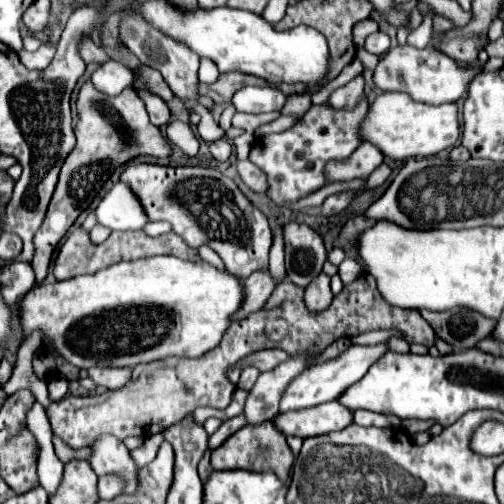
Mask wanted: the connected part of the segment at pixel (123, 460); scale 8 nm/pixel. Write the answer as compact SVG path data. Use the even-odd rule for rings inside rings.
M97 436L91 444L89 444L91 456L89 456L89 464L95 470L97 476L103 474L119 474L127 480L127 488L125 494L133 494L137 488L137 468L135 462L129 456L129 450L125 448L125 444L121 440L117 440L115 436Z

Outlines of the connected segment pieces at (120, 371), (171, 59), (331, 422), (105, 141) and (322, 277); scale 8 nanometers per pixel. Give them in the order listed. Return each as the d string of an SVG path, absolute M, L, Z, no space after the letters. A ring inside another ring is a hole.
M91 368L91 380L99 388L117 390L131 380L131 368Z
M131 14L123 20L121 24L121 40L123 44L139 58L139 62L143 66L155 68L163 74L165 82L169 84L169 88L173 90L173 94L179 100L191 100L197 102L199 96L199 78L197 78L197 70L199 70L199 58L195 58L195 54L191 50L187 50L187 46L163 36L159 30L151 28L139 14Z
M337 402L319 404L313 408L303 408L295 412L285 412L273 418L273 426L285 436L311 438L327 432L335 432L353 424L353 412Z
M87 82L79 92L77 110L79 110L79 124L75 126L77 146L73 148L71 156L67 156L61 168L59 184L51 198L45 222L35 234L35 256L31 260L31 266L35 270L37 282L45 280L53 250L59 244L59 240L65 236L65 232L71 228L77 216L91 204L95 194L109 180L111 172L117 166L125 164L127 160L139 154L149 154L157 158L165 158L171 154L167 140L163 138L161 130L149 122L145 104L131 86L125 88L119 96L107 96L97 92L95 86Z
M319 274L313 284L309 284L305 288L305 306L311 312L321 312L325 308L329 308L329 304L333 302L333 292L329 288L329 276L327 274Z

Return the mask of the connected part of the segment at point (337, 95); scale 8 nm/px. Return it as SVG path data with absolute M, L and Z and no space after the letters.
M359 74L349 84L337 88L331 94L329 104L333 108L353 108L359 102L359 96L363 94L363 86L365 86L365 80L363 80L363 74Z

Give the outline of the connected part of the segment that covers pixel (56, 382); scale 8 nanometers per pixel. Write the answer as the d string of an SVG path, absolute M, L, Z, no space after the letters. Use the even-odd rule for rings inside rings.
M60 375L58 378L53 378L48 382L49 396L51 396L53 402L57 402L57 400L65 397L69 382L68 378L63 378L63 375Z

